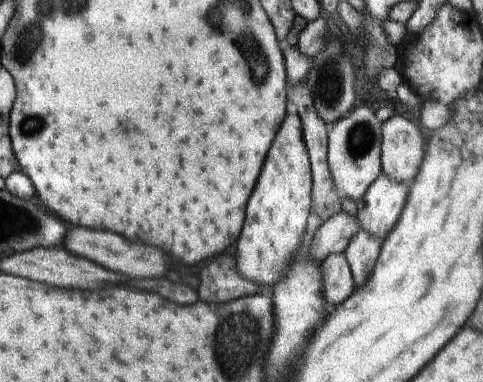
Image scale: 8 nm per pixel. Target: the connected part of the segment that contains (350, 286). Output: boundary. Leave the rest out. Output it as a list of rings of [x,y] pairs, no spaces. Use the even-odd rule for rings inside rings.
[[[343,252],[325,256],[321,262],[321,273],[327,302],[338,306],[356,290],[349,262]]]

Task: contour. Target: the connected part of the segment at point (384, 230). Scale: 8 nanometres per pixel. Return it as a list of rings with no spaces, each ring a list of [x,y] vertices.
[[[380,173],[357,202],[356,214],[361,228],[370,236],[383,241],[400,218],[407,190],[408,186],[394,182]]]

